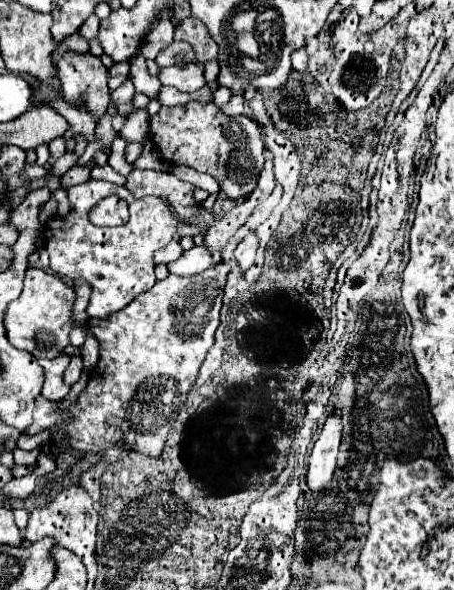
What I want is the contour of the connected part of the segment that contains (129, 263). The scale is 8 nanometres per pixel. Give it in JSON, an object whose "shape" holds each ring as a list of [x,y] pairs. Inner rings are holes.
{"shape":[[[89,179],[83,185],[73,185],[65,189],[69,195],[69,203],[71,203],[71,211],[63,217],[53,215],[47,219],[45,227],[45,249],[49,253],[51,259],[51,269],[61,275],[61,277],[69,277],[69,279],[83,279],[89,287],[91,287],[91,301],[87,307],[87,315],[93,319],[105,319],[117,311],[121,311],[123,307],[127,307],[137,295],[149,291],[155,285],[155,261],[153,255],[157,249],[163,249],[173,235],[177,233],[177,219],[175,215],[169,211],[167,203],[159,197],[143,197],[143,199],[135,199],[125,187],[107,183],[107,181],[97,181],[97,179]],[[109,195],[117,195],[121,199],[125,199],[129,203],[129,221],[121,227],[93,227],[87,219],[89,209],[103,197]]]}

